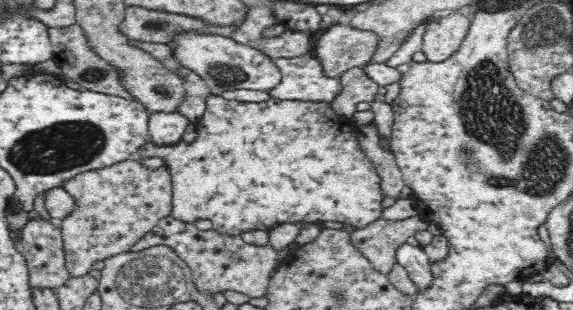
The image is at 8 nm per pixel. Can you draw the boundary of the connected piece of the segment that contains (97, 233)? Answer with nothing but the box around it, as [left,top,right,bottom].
[57,156,172,276]

